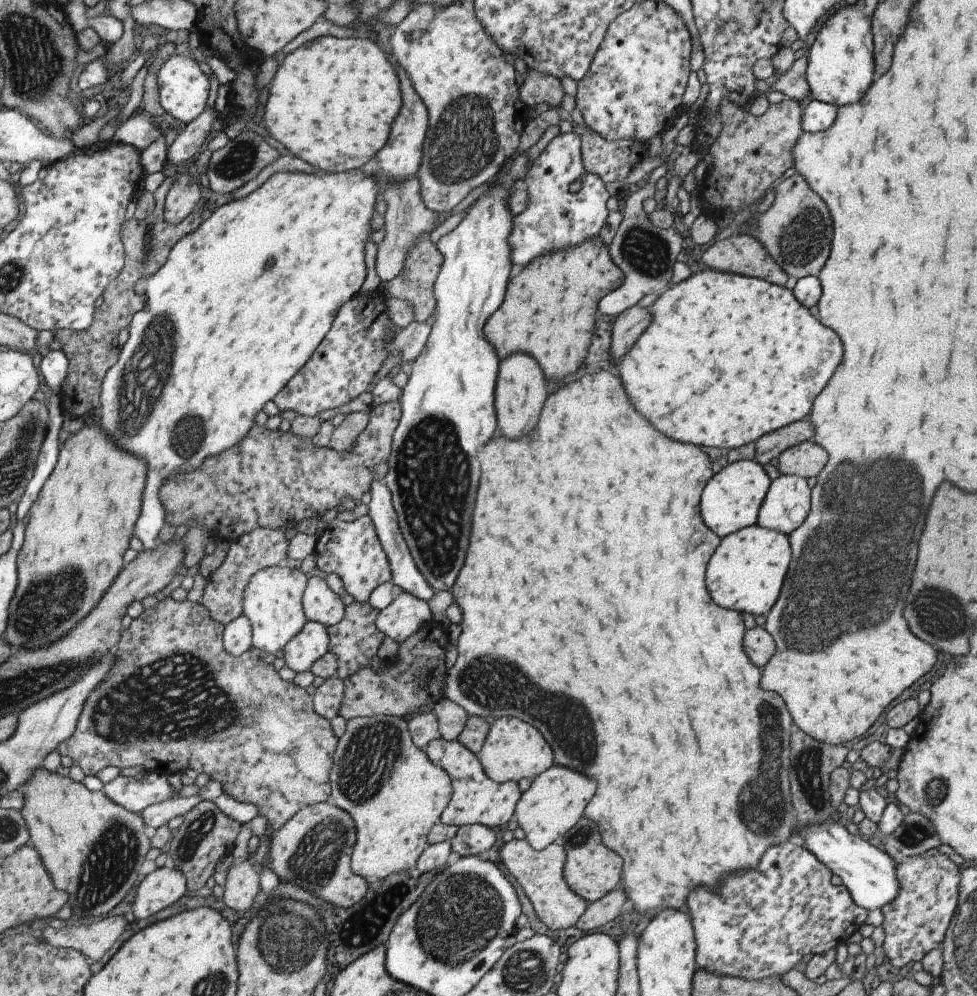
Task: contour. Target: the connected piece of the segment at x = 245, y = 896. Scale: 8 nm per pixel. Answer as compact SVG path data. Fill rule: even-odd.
M238 858L228 866L222 884L222 900L236 911L252 910L260 884L253 864L247 859Z

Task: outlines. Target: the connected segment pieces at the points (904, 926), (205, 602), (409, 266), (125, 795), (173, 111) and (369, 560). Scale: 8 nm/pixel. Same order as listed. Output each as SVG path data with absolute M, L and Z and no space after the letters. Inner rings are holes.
M937 853L934 856L907 857L905 862L896 863L896 876L898 894L890 903L884 904L880 908L883 916L881 926L884 934L881 947L885 961L891 964L894 970L903 968L909 962L920 961L927 952L939 948L957 906L960 870L959 866L955 865L947 855Z
M259 527L240 536L229 545L220 566L207 577L200 598L203 608L207 609L215 622L224 625L241 615L242 592L248 583L249 577L259 569L282 565L280 560L286 557L288 542L282 531Z
M427 231L426 234L421 232L411 243L406 252L402 269L395 280L380 282L376 288L379 297L393 298L396 295L405 299L405 302L412 308L412 320L418 323L423 323L424 321L428 323L430 314L434 310L432 286L443 260L442 254L437 250L436 245L431 243L429 234L430 231Z
M151 772L146 777L118 776L103 784L106 795L127 810L140 813L148 806L178 797L177 791L171 792L171 784L167 784L167 774Z
M174 53L158 70L159 98L162 108L170 114L177 123L186 125L202 114L207 102L207 78L197 68L197 64L187 58L187 53Z
M364 517L351 522L334 520L314 544L315 566L323 574L334 574L339 577L347 593L355 601L364 603L369 598L371 590L382 582L390 581L391 573L387 557L377 540L371 519Z

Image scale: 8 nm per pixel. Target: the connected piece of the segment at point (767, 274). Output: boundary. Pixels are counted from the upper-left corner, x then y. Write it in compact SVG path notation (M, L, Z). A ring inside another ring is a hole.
M731 235L700 253L701 261L719 273L735 273L783 287L789 277L751 235Z

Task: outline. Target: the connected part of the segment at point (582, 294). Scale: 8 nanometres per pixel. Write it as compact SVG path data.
M598 234L574 247L565 247L561 252L537 256L524 267L519 268L517 276L507 282L501 306L496 308L485 321L484 337L495 348L499 358L511 352L525 352L533 360L537 360L537 364L541 364L541 370L547 378L563 378L575 372L575 368L579 366L579 362L583 360L587 352L597 300L619 288L622 282L623 273L611 262L608 248L605 247Z

